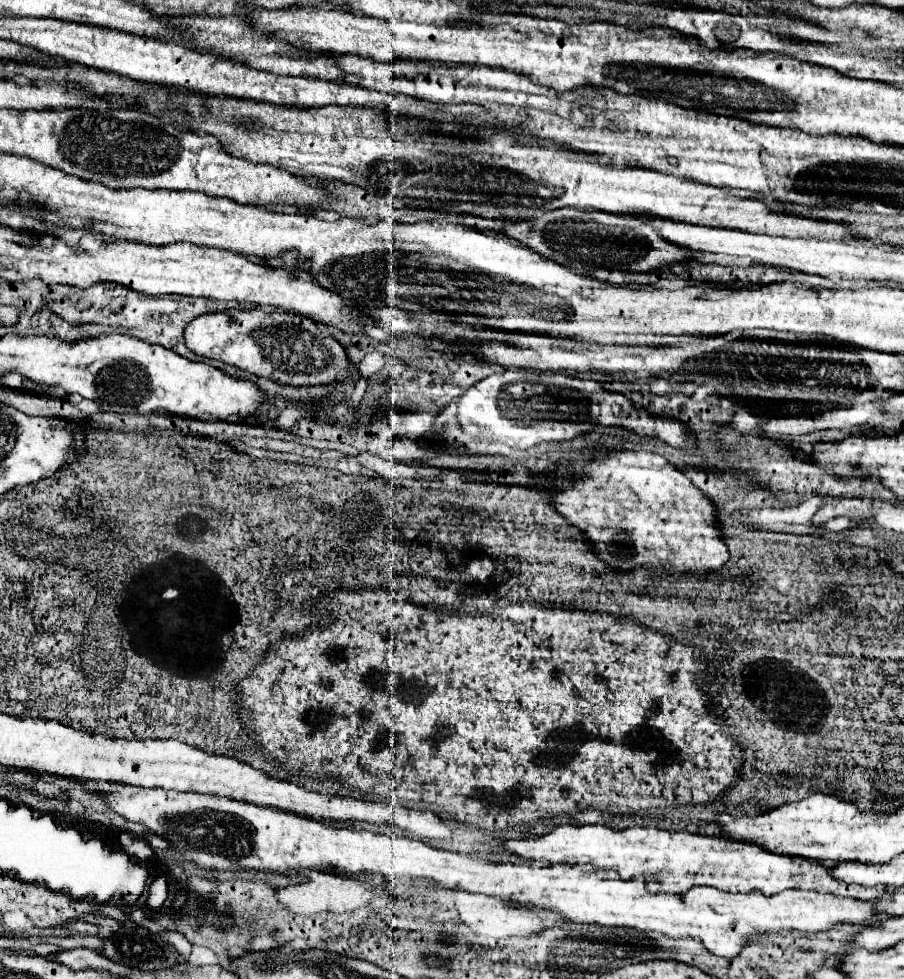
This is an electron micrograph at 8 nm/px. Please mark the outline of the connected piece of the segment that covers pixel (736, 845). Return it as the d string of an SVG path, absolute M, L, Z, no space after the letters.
M559 825L549 835L525 841L505 841L505 847L537 865L557 865L569 859L571 865L593 865L597 869L613 869L623 879L647 875L651 891L659 893L685 893L691 887L707 885L731 893L759 891L763 895L777 895L785 889L805 889L823 895L851 897L851 899L883 899L887 887L861 887L837 881L827 863L809 861L803 857L771 853L761 845L733 841L727 837L707 837L687 831L665 831L657 827L629 827L615 831L603 825Z

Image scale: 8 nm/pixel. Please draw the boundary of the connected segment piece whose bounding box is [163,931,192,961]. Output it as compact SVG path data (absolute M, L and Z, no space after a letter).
M165 931L163 934L163 938L166 942L171 944L179 954L182 955L182 958L187 961L192 950L191 944L185 939L183 934L175 931Z

